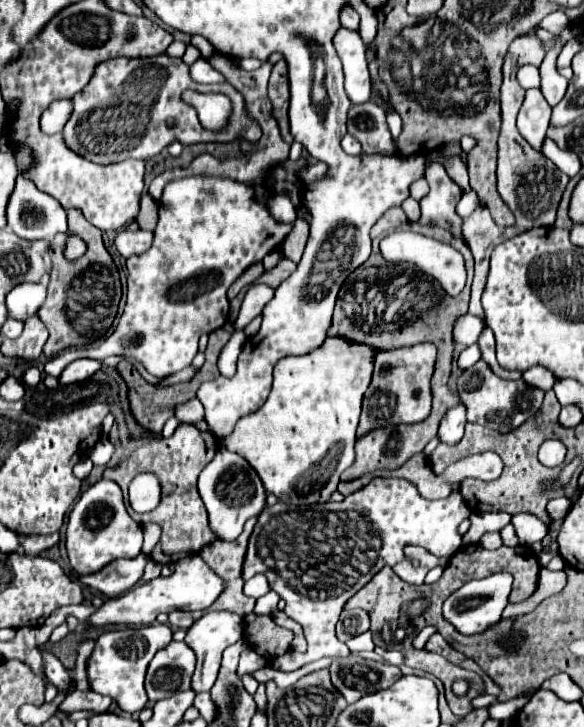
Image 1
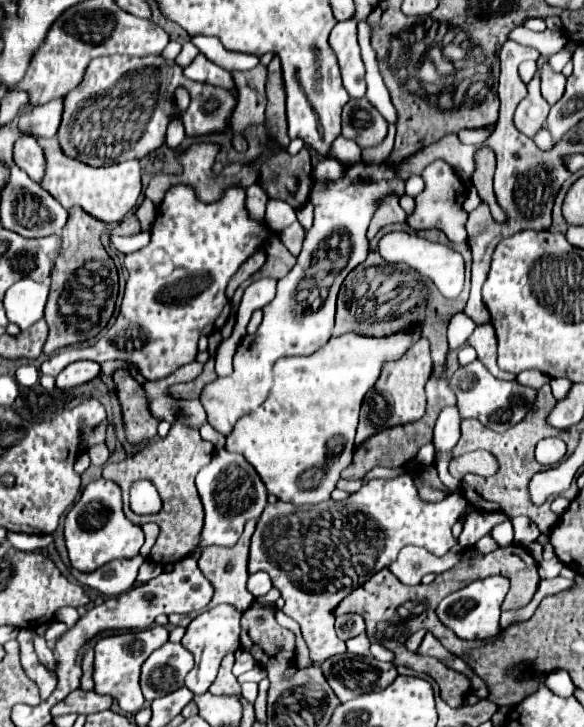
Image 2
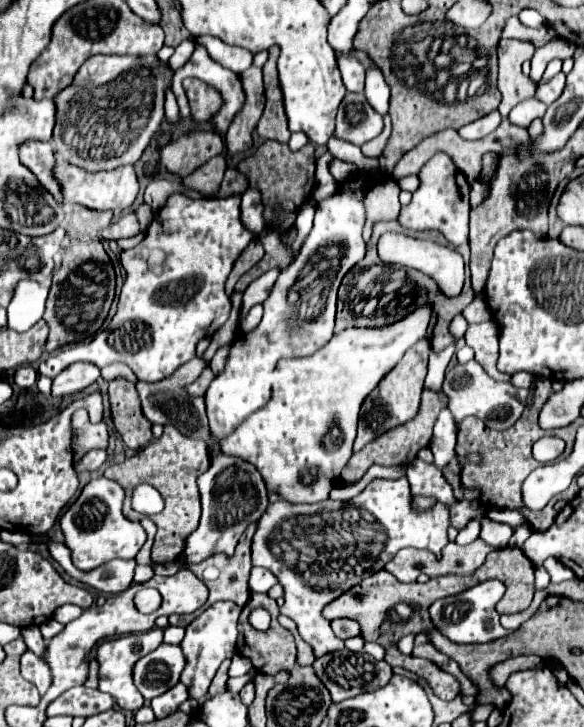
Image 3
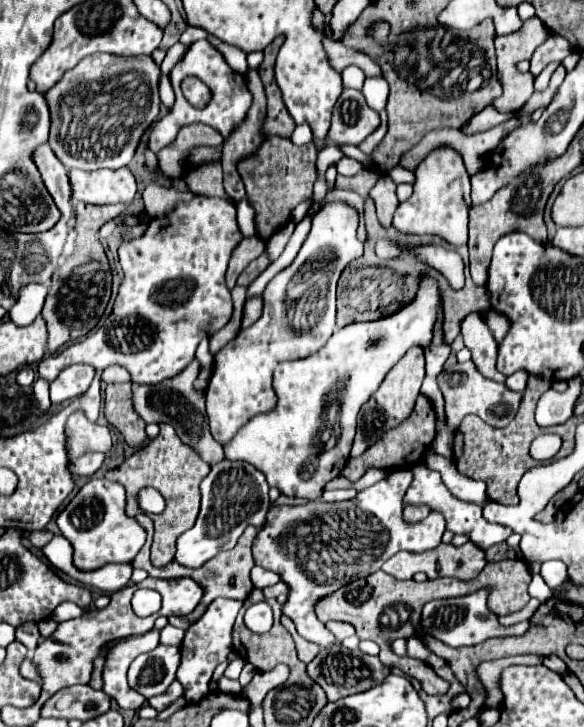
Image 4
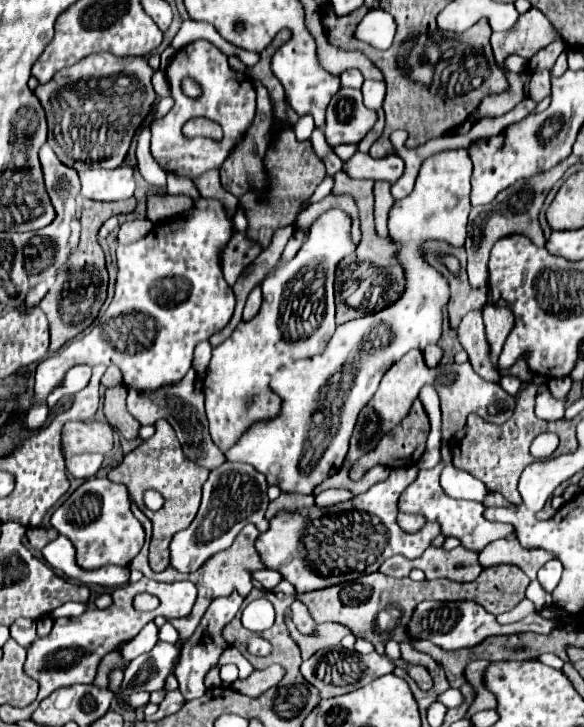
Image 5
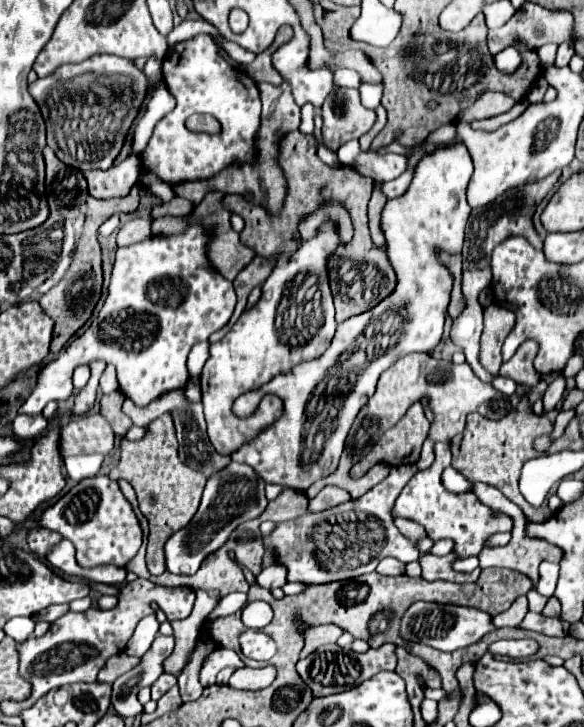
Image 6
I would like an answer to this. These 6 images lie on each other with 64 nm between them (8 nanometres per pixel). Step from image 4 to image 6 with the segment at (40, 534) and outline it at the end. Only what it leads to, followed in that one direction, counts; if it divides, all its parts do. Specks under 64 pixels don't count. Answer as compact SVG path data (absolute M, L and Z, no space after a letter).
M34 528L30 530L28 534L28 544L30 544L30 550L36 554L36 556L42 556L46 558L46 554L50 554L50 550L62 540L62 536L58 532L50 532L46 528Z

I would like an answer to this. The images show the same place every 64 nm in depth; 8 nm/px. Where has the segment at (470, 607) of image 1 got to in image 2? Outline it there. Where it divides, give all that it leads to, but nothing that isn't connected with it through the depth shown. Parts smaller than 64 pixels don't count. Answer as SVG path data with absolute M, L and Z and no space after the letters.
M490 576L484 580L476 580L472 584L468 584L466 588L446 596L438 608L436 608L436 616L440 618L440 622L450 628L458 638L462 640L486 640L486 638L494 638L500 634L500 604L504 600L508 592L508 580L502 576Z

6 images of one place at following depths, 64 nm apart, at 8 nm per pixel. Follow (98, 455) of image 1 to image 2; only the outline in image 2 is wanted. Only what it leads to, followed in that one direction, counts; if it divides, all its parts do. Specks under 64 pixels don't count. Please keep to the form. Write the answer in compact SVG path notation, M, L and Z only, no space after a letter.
M106 444L92 446L92 448L88 450L88 456L90 456L90 460L92 460L94 466L104 466L106 460L108 460L108 448L106 448Z

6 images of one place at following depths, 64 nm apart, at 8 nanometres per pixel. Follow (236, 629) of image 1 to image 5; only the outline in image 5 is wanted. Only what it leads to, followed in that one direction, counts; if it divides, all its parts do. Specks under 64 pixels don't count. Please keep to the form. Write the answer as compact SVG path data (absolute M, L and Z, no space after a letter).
M230 594L226 598L218 598L210 604L210 608L206 610L198 630L194 632L194 636L188 640L188 644L184 644L182 654L180 654L180 662L174 670L178 684L180 684L180 692L184 696L184 700L192 700L192 698L200 698L206 692L204 686L204 674L210 670L210 666L214 662L218 662L218 656L228 648L226 640L222 638L222 628L236 616L236 612L242 608L244 598L240 594Z

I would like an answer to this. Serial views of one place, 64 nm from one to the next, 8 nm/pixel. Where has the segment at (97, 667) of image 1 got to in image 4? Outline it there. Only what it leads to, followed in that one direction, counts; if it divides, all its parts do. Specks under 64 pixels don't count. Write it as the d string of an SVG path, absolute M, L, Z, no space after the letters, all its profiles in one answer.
M152 628L146 634L120 640L110 648L106 656L106 666L104 666L104 688L102 690L108 696L112 696L120 708L140 710L142 704L146 702L146 698L140 692L130 690L126 682L126 672L128 672L130 662L138 654L150 652L156 646L158 646L158 630Z

